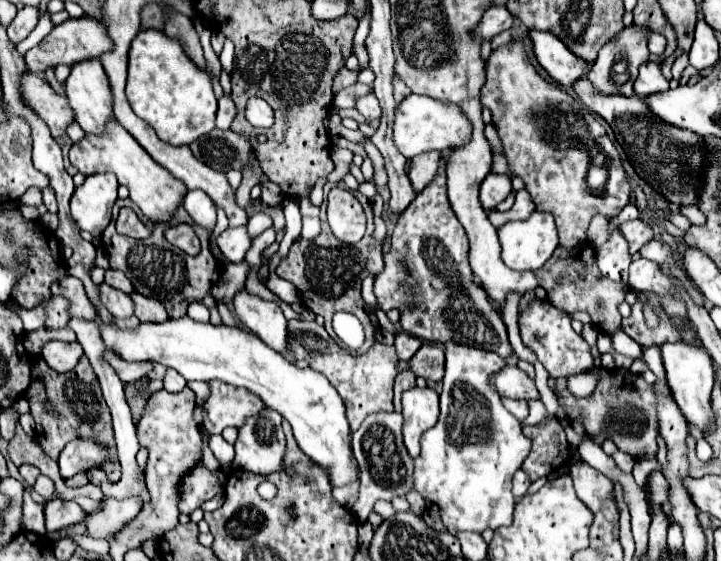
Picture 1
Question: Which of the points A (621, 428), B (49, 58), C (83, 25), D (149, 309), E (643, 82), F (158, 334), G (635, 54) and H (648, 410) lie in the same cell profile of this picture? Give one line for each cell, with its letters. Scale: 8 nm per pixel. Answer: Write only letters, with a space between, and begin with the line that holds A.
A H
B C
D
E
F
G

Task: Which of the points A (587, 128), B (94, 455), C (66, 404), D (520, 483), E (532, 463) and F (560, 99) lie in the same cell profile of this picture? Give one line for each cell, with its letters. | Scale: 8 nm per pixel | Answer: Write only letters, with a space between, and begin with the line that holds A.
A F
B
C
D
E

